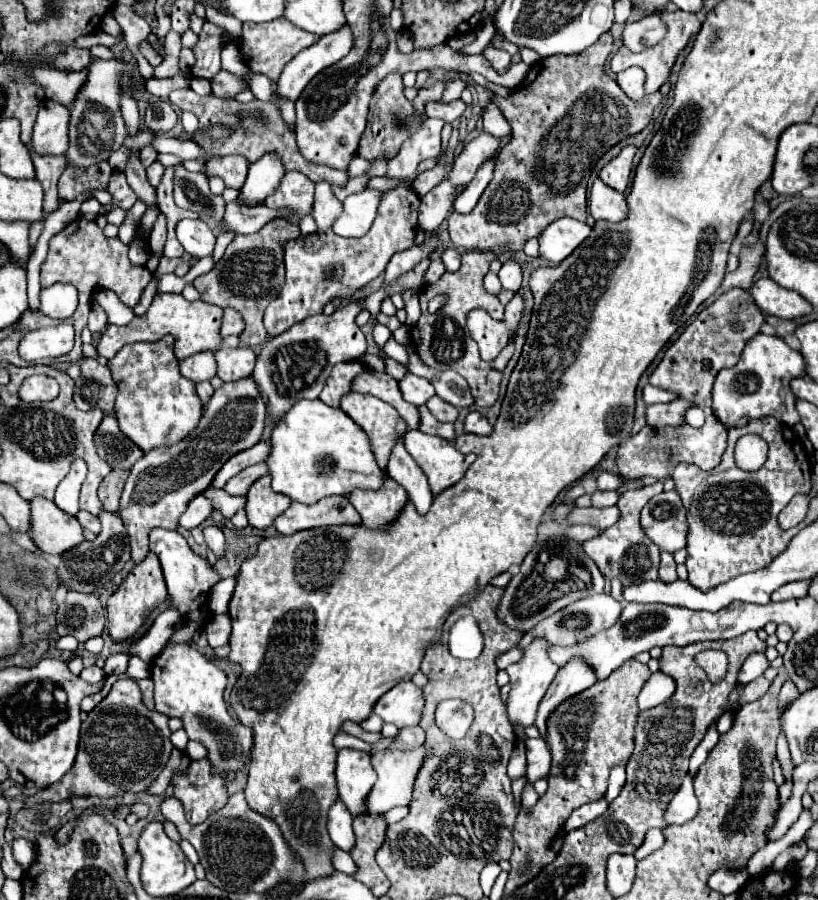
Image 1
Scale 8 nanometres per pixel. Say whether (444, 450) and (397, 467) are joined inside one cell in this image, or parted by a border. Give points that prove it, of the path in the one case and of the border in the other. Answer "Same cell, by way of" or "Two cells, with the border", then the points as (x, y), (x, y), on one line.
Two cells, with the border (403, 436), (406, 451), (410, 453), (412, 459), (426, 474), (430, 489), (435, 496)

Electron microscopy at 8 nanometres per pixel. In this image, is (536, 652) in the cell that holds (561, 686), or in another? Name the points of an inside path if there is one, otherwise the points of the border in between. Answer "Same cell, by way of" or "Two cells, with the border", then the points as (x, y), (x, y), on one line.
Two cells, with the border (535, 725), (538, 707), (549, 686), (552, 684), (559, 666)

